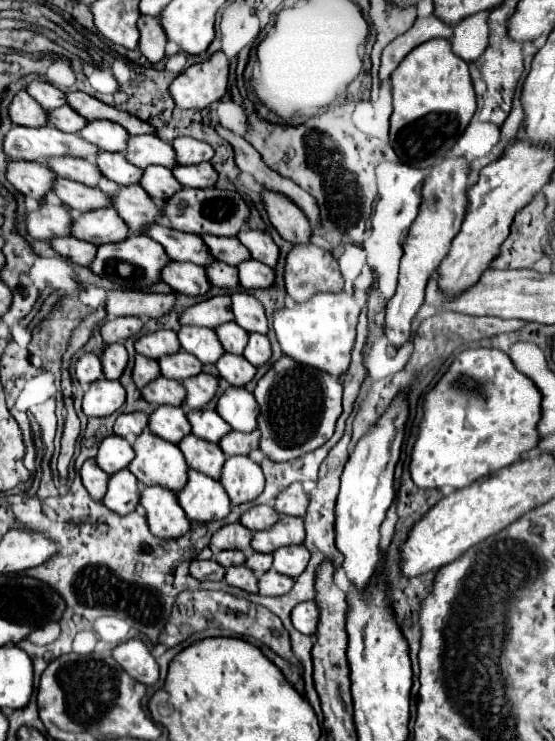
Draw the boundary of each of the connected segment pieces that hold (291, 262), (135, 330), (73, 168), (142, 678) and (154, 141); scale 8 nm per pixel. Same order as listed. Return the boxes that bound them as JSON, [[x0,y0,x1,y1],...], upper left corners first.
[[285,244,345,302],[101,316,143,344],[47,158,103,186],[111,638,159,684],[125,136,179,170]]

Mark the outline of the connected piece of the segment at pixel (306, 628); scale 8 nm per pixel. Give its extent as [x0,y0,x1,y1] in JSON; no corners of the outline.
[291,602,319,634]

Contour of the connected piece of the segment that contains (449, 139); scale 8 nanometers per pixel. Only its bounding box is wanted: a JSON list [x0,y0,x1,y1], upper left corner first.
[391,38,477,170]

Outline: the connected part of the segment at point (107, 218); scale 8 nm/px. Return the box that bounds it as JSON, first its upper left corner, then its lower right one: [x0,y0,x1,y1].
[73,208,129,246]

